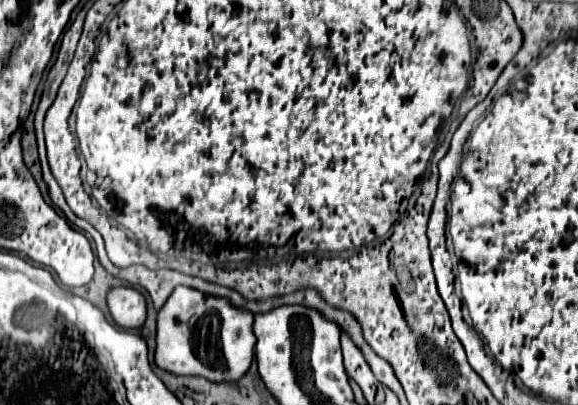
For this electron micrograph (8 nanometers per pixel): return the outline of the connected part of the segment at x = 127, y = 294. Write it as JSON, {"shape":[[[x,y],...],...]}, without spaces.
{"shape":[[[111,287],[107,291],[109,311],[117,325],[125,329],[135,329],[145,323],[147,307],[145,297],[133,287]]]}

